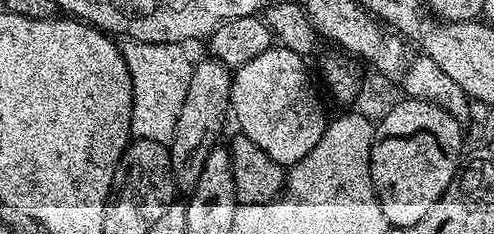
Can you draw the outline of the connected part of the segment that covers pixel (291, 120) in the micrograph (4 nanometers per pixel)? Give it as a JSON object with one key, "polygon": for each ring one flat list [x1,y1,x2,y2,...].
{"polygon":[[271,44,267,50,260,52,260,56,248,60,248,64,237,67,232,74,232,88,230,89,230,109,233,121,238,121,237,129,256,148,264,148,272,160,276,160,283,168,297,166,306,161,308,152,314,151,320,145,320,136,328,128,328,113,322,107,314,86,310,83,310,74,306,71,307,59,301,54,292,52,281,44]]}

